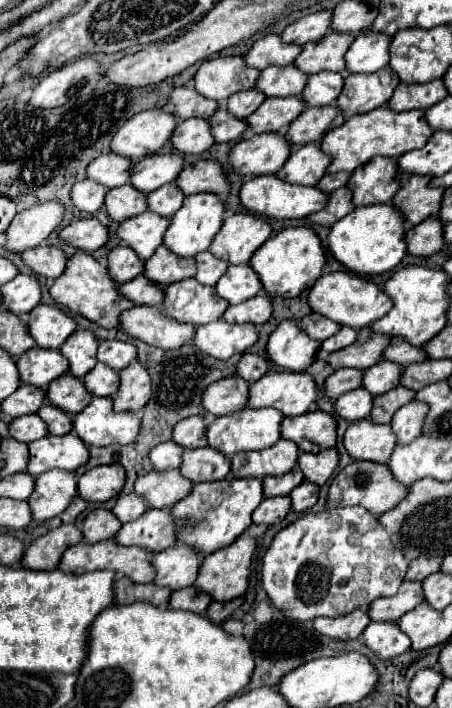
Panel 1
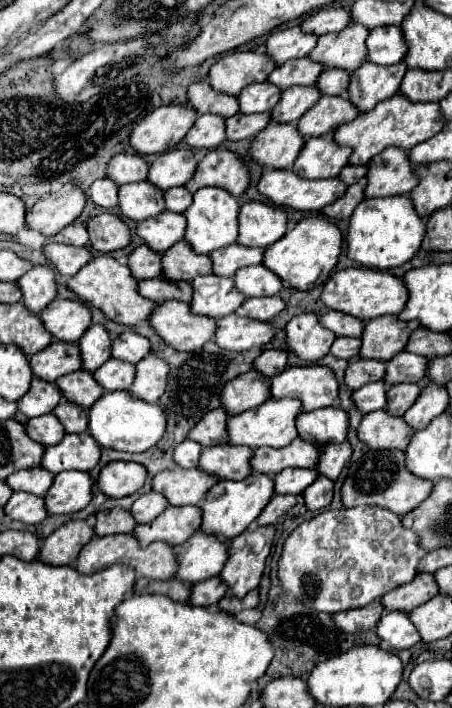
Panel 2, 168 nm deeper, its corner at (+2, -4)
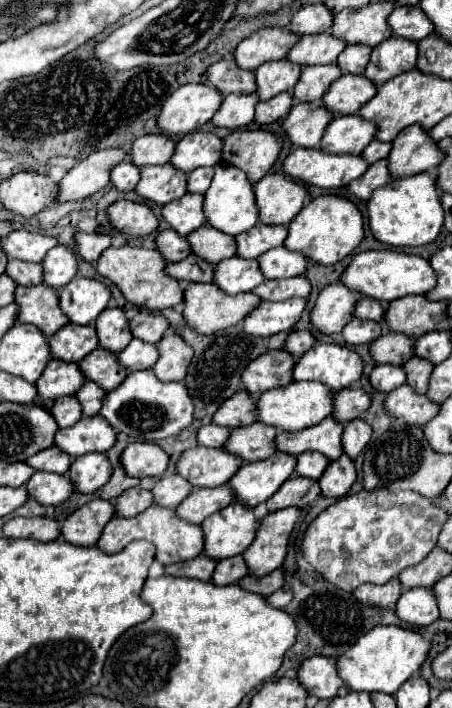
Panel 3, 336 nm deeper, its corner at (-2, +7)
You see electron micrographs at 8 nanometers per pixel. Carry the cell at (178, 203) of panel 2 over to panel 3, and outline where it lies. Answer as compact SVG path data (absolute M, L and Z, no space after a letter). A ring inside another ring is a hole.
M196 168L194 172L188 174L188 192L194 194L204 194L208 190L208 184L212 180L212 172L214 168Z

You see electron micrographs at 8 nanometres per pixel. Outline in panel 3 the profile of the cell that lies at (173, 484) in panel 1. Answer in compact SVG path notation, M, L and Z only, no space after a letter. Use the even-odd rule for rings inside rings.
M196 446L178 458L176 472L194 488L214 488L226 484L240 464L242 460L224 452L224 448Z

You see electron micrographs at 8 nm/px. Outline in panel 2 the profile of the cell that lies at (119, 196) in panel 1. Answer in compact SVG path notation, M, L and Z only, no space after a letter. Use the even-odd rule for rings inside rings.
M146 181L122 185L118 197L122 215L132 221L144 221L148 217L156 217L162 211L166 211L164 191Z

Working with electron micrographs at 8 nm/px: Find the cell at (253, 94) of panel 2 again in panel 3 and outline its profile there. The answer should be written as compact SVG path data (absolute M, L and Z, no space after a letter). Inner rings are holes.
M288 60L266 62L256 68L256 94L260 100L270 100L280 92L290 92L300 76L298 64L288 64Z

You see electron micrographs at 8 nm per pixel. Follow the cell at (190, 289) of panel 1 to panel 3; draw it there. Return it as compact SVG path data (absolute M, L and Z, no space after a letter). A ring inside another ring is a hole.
M234 256L214 266L214 284L218 284L226 294L252 292L252 288L260 286L262 282L264 276L256 260L240 260Z

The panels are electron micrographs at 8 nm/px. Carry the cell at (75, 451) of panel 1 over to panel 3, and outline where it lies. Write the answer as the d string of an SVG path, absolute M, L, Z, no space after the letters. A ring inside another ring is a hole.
M84 416L74 426L56 432L56 446L72 458L88 452L108 452L116 442L114 428L100 416Z

